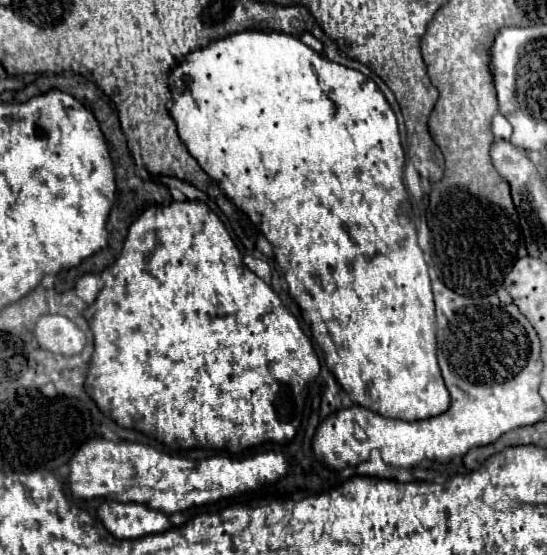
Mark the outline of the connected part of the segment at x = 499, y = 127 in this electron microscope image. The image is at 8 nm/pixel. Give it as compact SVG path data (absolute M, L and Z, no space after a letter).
M495 114L493 120L491 120L491 132L493 132L493 136L495 136L497 140L499 140L499 138L509 140L509 138L511 138L511 124L509 124L501 114Z

